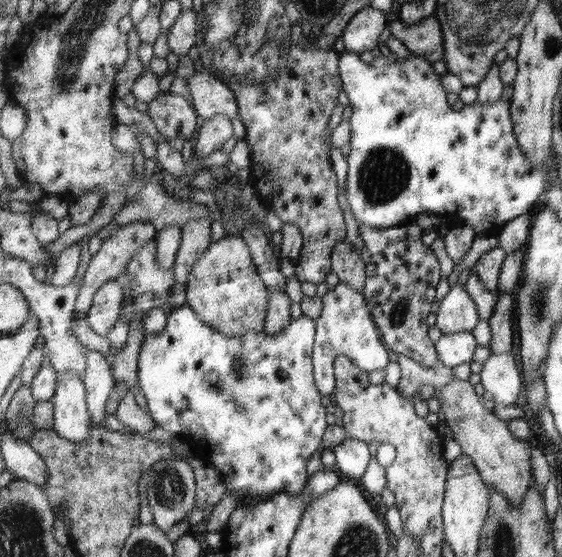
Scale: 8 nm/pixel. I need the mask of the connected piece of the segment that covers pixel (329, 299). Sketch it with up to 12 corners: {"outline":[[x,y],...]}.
{"outline":[[345,282],[321,297],[314,371],[335,392],[335,358],[382,370],[388,352],[367,300]]}

